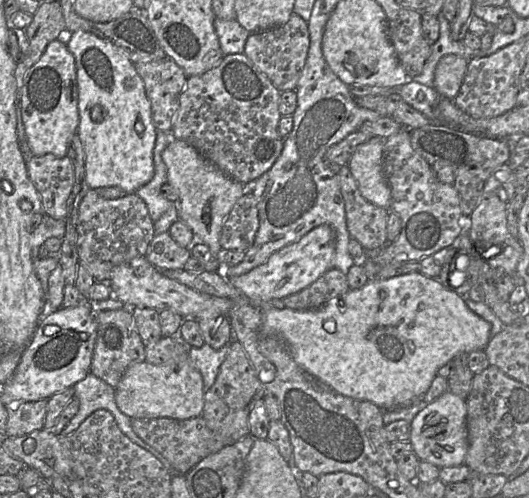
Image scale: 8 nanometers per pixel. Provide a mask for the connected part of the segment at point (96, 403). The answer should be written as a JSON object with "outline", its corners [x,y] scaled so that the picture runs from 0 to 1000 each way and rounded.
{"outline":[[[168,747],[157,763],[138,775],[138,781],[140,795],[149,803],[149,821],[115,863],[112,876],[132,873],[170,831],[181,823],[197,821],[210,829],[229,867],[250,888],[293,916],[325,958],[338,952],[302,908],[255,871],[248,855],[248,839],[231,829],[219,813],[214,777]]]}

